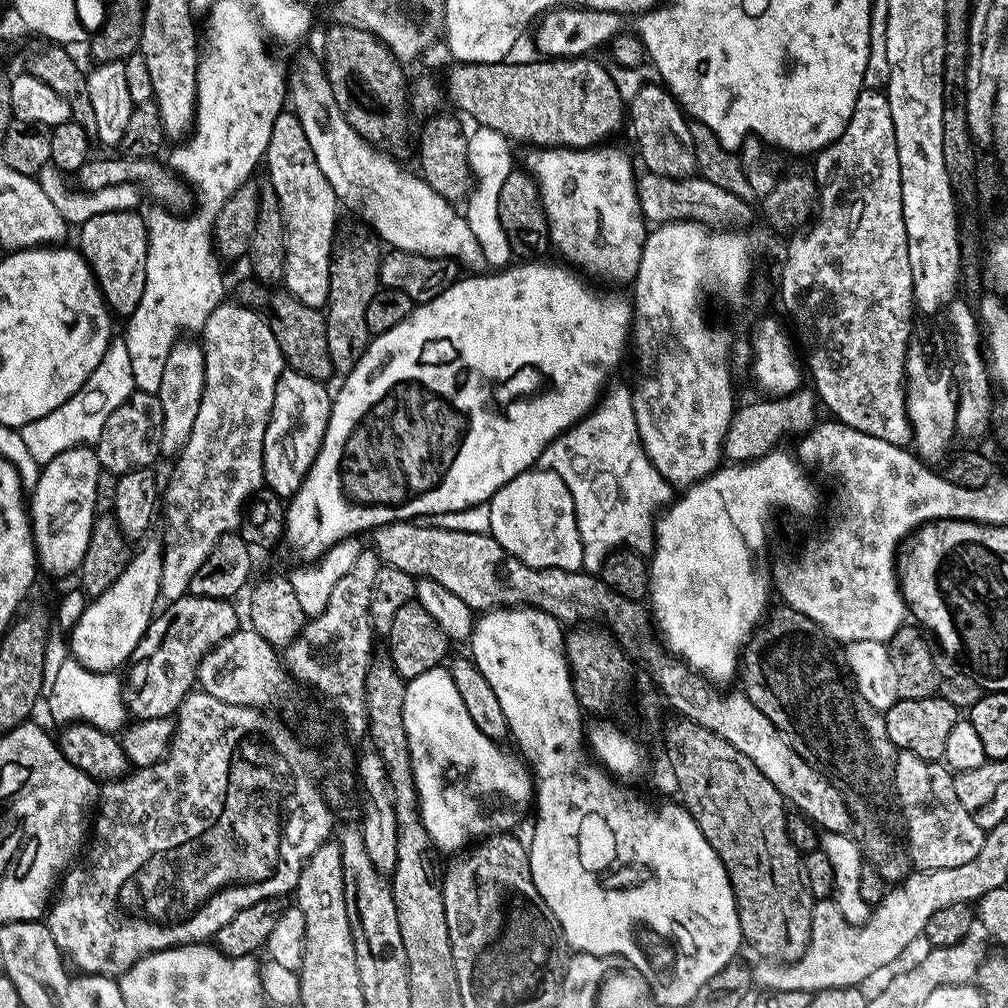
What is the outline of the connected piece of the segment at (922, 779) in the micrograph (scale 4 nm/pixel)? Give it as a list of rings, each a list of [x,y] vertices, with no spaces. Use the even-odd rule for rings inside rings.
[[[897,751],[894,796],[902,813],[903,827],[908,827],[908,859],[917,869],[963,866],[982,850],[985,829],[980,828],[978,822],[970,818],[966,806],[958,802],[953,773],[943,763]]]

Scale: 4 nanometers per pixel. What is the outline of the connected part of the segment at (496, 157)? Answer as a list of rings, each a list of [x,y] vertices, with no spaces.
[[[483,126],[473,129],[473,132],[467,133],[468,161],[474,177],[470,197],[466,202],[468,225],[470,230],[474,230],[474,238],[478,238],[478,246],[482,246],[485,265],[492,270],[503,270],[513,263],[514,257],[510,242],[506,238],[506,230],[502,230],[502,222],[498,218],[498,194],[502,191],[502,182],[506,182],[506,174],[514,171],[513,145],[507,136],[498,134],[498,130]]]

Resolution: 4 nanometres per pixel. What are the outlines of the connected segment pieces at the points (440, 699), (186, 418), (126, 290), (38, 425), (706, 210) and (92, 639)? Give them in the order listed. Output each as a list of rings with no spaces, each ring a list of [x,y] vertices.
[[[447,667],[431,668],[407,681],[403,726],[420,799],[420,817],[439,851],[459,853],[471,842],[497,829],[507,829],[508,816],[520,816],[527,808],[529,811],[534,800],[534,777],[527,763],[519,755],[503,752],[497,741],[478,730]]]
[[[181,338],[170,350],[166,366],[162,371],[159,398],[162,404],[161,457],[177,457],[186,446],[194,430],[194,421],[198,419],[198,406],[202,406],[204,389],[204,349],[192,338]]]
[[[139,211],[112,212],[98,214],[84,224],[79,225],[80,244],[78,251],[92,268],[97,282],[100,284],[100,293],[104,296],[104,303],[108,305],[109,313],[127,318],[138,310],[138,302],[142,302],[142,290],[146,286],[146,254],[148,253],[148,226]]]
[[[113,338],[109,340],[106,354],[102,362],[98,362],[94,374],[90,374],[87,382],[69,400],[62,402],[58,410],[50,410],[50,414],[34,418],[34,422],[26,422],[26,426],[18,429],[22,434],[22,442],[26,442],[34,462],[42,466],[49,464],[54,458],[58,458],[58,454],[71,448],[95,445],[99,435],[102,434],[106,418],[130,398],[134,389],[134,377],[131,373],[126,342],[122,338]]]
[[[645,171],[637,179],[638,206],[649,225],[659,226],[675,220],[696,220],[717,230],[744,230],[752,220],[753,205],[749,201],[714,186],[714,182],[697,174],[686,178],[666,178],[662,174]]]
[[[149,535],[140,547],[133,553],[121,577],[103,594],[93,597],[84,608],[82,617],[69,629],[71,657],[90,671],[114,672],[124,662],[126,664],[155,615],[162,594],[163,539]]]

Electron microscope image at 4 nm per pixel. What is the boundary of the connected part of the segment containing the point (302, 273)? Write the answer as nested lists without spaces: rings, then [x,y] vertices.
[[[285,110],[278,114],[278,118],[274,118],[274,130],[270,130],[270,142],[268,143],[270,151],[266,156],[266,168],[268,164],[267,183],[271,184],[272,189],[278,194],[278,202],[280,209],[284,215],[284,279],[283,287],[294,298],[298,298],[298,302],[302,302],[311,308],[323,309],[328,303],[328,295],[330,294],[330,268],[333,257],[334,241],[336,236],[336,208],[338,209],[338,201],[334,190],[330,186],[330,182],[326,182],[326,174],[322,174],[322,170],[318,170],[318,158],[314,158],[314,150],[310,150],[310,142],[306,138],[306,130],[302,130],[302,122],[296,116],[295,111]]]

